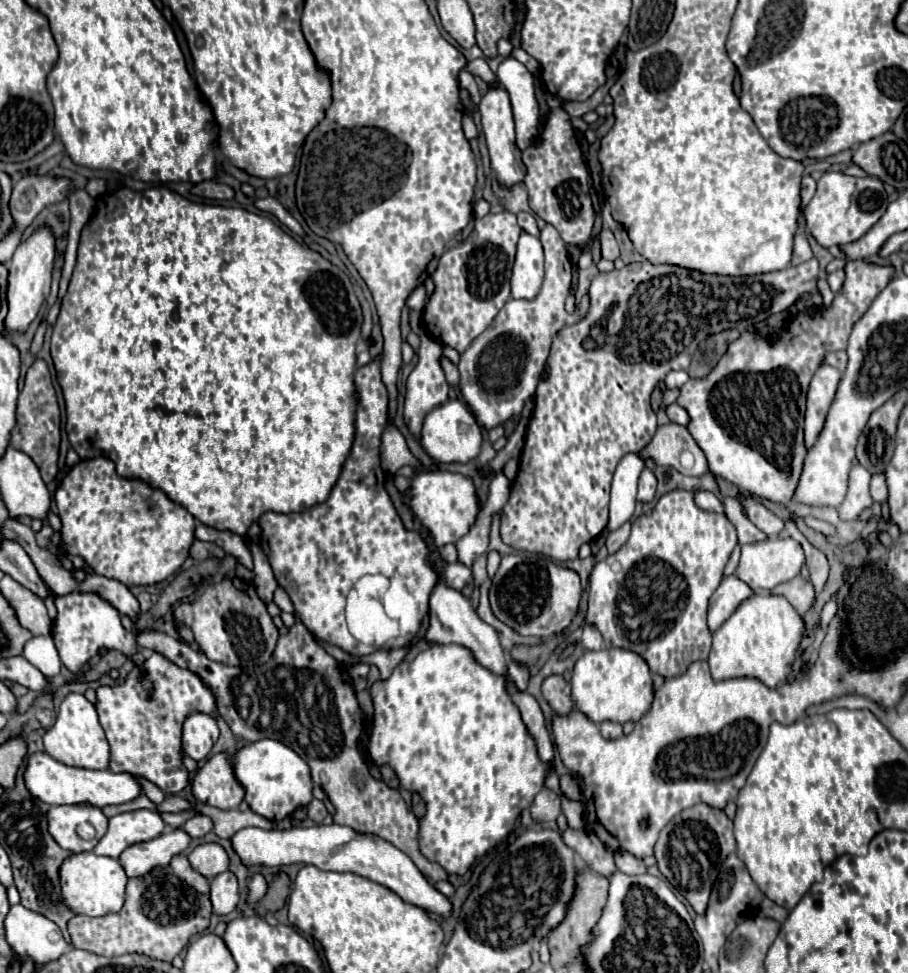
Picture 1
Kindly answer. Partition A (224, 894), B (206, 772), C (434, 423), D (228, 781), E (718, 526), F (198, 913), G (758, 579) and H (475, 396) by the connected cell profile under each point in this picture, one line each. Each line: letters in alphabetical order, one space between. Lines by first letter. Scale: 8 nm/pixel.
A
B D
C
E
F
G
H

